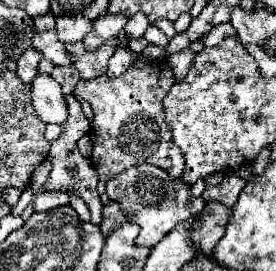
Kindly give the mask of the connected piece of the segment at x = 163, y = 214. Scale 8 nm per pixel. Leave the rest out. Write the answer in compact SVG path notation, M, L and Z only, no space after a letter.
M136 165L114 179L108 181L108 197L110 201L116 201L122 209L122 213L128 217L128 221L140 225L140 235L136 237L138 247L152 249L164 235L168 235L178 223L188 221L190 217L198 215L204 209L202 197L190 195L190 185L182 181L170 181L168 173L164 173L156 165Z

